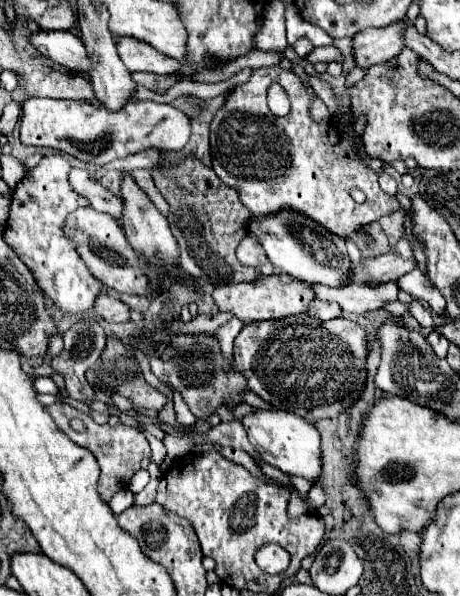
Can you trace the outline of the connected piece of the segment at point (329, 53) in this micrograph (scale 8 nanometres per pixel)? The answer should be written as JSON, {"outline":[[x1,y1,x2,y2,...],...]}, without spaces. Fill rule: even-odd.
{"outline":[[315,47,313,49,313,53,309,53,309,57,305,57,303,59,305,63,311,63,311,65,315,65,315,63,325,63,325,61,341,61,341,53,339,53,339,49,335,49,335,47]]}

